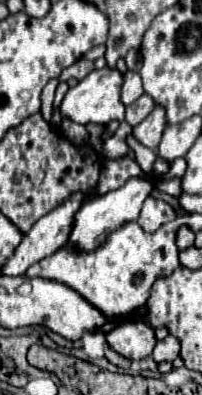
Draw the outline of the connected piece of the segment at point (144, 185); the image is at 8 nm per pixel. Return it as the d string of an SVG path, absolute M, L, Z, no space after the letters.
M160 156L156 158L154 162L154 168L152 168L152 174L144 174L142 178L130 178L124 186L120 186L118 190L112 190L104 196L96 196L92 200L88 200L78 212L76 212L76 220L74 220L74 230L70 234L70 242L76 244L76 248L84 250L84 252L90 252L94 250L96 246L100 246L106 236L110 232L114 232L116 228L120 228L122 224L126 222L132 222L138 218L140 214L140 208L144 204L144 200L150 196L150 192L154 190L156 184L160 184L160 176L166 174L170 170L170 162L162 160Z

